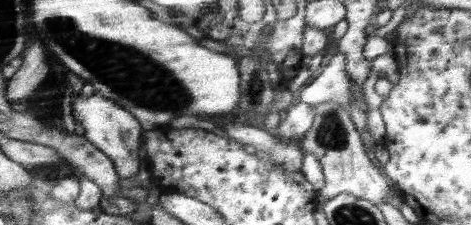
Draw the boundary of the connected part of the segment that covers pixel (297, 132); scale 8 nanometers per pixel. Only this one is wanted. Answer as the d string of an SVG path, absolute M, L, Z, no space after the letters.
M297 101L286 109L286 119L278 124L278 140L286 142L289 139L300 138L311 128L313 119L314 106Z

